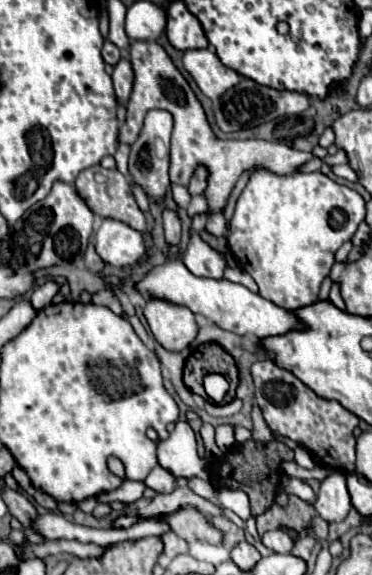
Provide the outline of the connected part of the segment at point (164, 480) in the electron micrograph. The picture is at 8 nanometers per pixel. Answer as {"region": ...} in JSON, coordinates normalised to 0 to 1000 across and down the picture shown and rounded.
{"region":[[[422,809],[422,812],[411,812],[406,823],[395,826],[390,843],[395,843],[401,850],[422,854],[422,857],[460,857],[460,854],[470,850],[470,843],[476,843],[476,833],[470,833],[449,816],[438,816],[433,809]]]}

